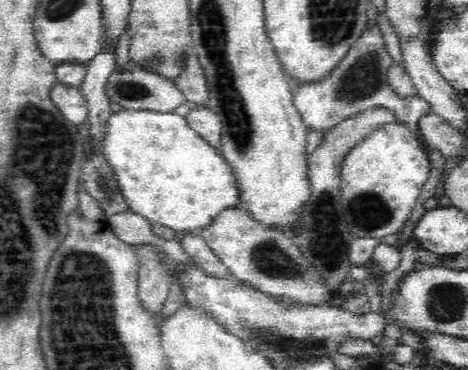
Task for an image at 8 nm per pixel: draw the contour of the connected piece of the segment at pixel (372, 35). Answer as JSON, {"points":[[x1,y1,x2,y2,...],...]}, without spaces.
{"points":[[367,26,363,34,351,45,347,56,335,67,333,74,318,85,295,87,294,103,310,129,327,132,341,118,363,110,365,106,386,106,395,112,397,122,405,123,411,130,418,130,418,120,429,113,429,105,419,95,400,99,392,92,388,73,395,62,385,48,381,26]]}

